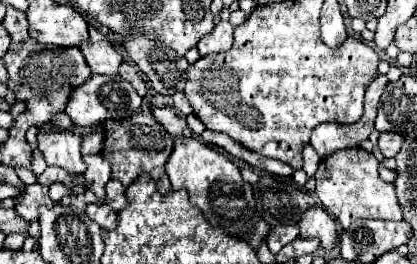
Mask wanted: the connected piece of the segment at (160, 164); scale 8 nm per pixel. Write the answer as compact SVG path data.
M136 112L136 116L130 116L128 120L106 122L104 134L106 142L102 154L104 158L108 158L112 166L112 178L120 180L124 186L130 186L140 174L150 174L162 194L172 190L170 180L164 172L164 164L172 152L174 138L168 136L168 132L164 132L164 128L152 118L150 112Z

